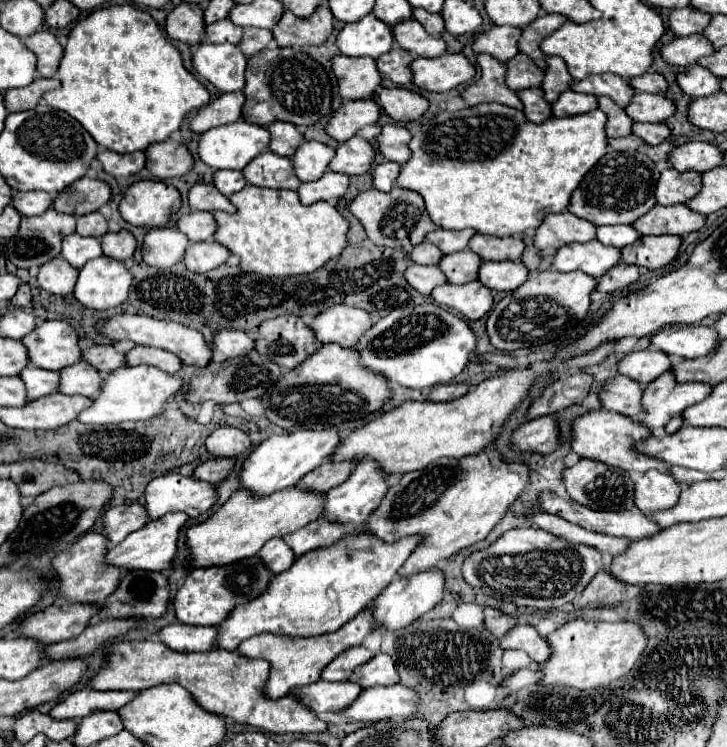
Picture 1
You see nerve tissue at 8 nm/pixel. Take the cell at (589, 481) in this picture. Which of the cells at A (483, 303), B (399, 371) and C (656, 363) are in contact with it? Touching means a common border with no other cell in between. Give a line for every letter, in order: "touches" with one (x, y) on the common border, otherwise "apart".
A: apart
B: apart
C: apart

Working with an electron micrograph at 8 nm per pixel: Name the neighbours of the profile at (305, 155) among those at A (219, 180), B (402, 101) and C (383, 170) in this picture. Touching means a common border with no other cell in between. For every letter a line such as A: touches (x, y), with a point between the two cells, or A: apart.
A: apart
B: apart
C: apart

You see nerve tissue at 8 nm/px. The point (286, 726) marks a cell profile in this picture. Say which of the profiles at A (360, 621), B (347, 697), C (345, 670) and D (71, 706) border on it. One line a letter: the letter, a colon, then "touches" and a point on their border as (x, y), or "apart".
A: touches (268, 676)
B: touches (304, 703)
C: apart
D: touches (111, 689)

